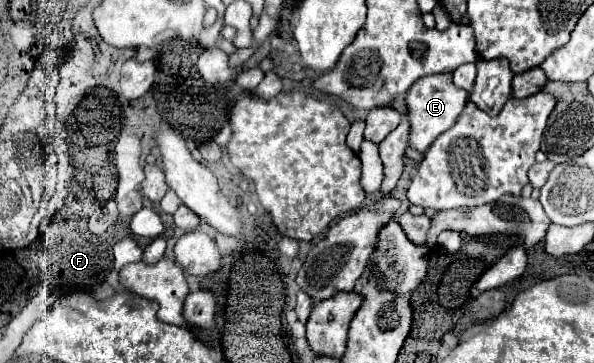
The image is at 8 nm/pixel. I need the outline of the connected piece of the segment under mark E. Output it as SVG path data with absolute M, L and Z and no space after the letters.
M451 73L431 75L431 77L423 77L423 79L415 81L415 85L407 91L407 97L405 97L407 117L409 117L409 125L411 125L409 147L417 149L417 151L427 151L429 145L457 121L467 99L469 99L469 93L465 89L459 89L453 85Z

